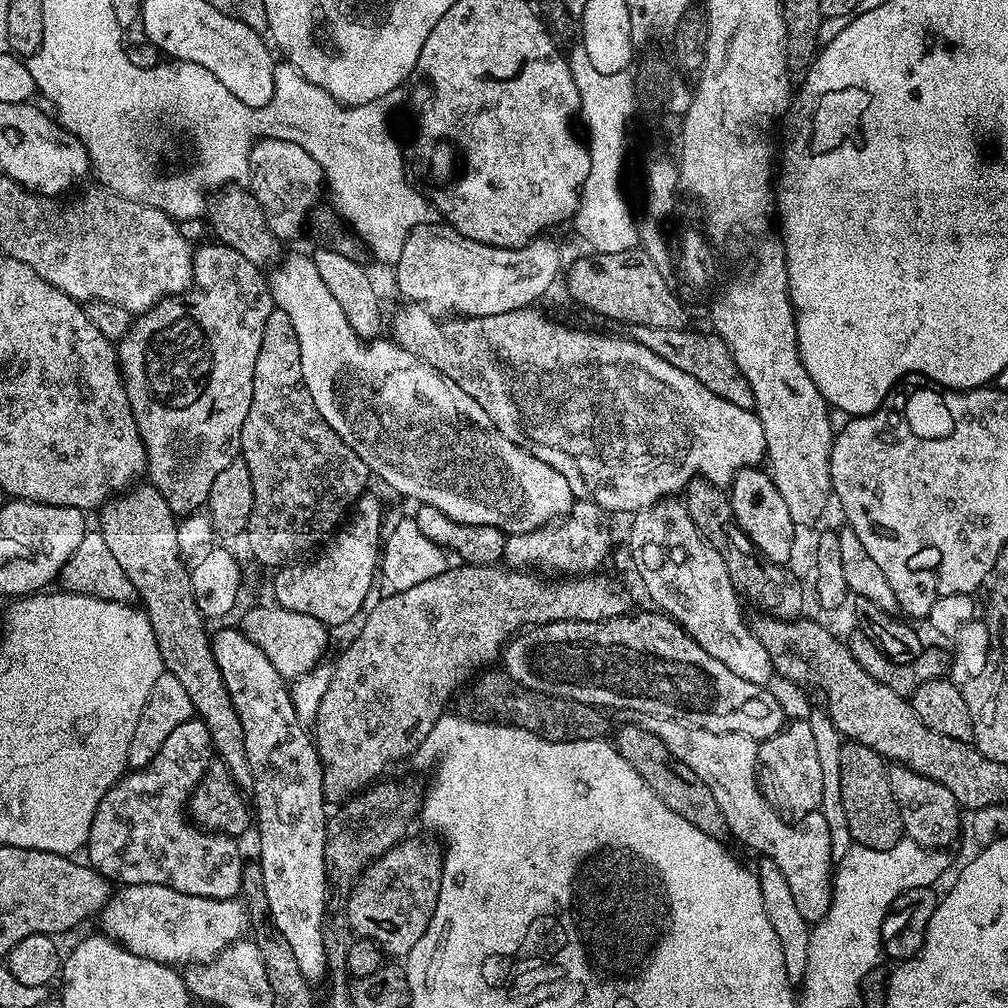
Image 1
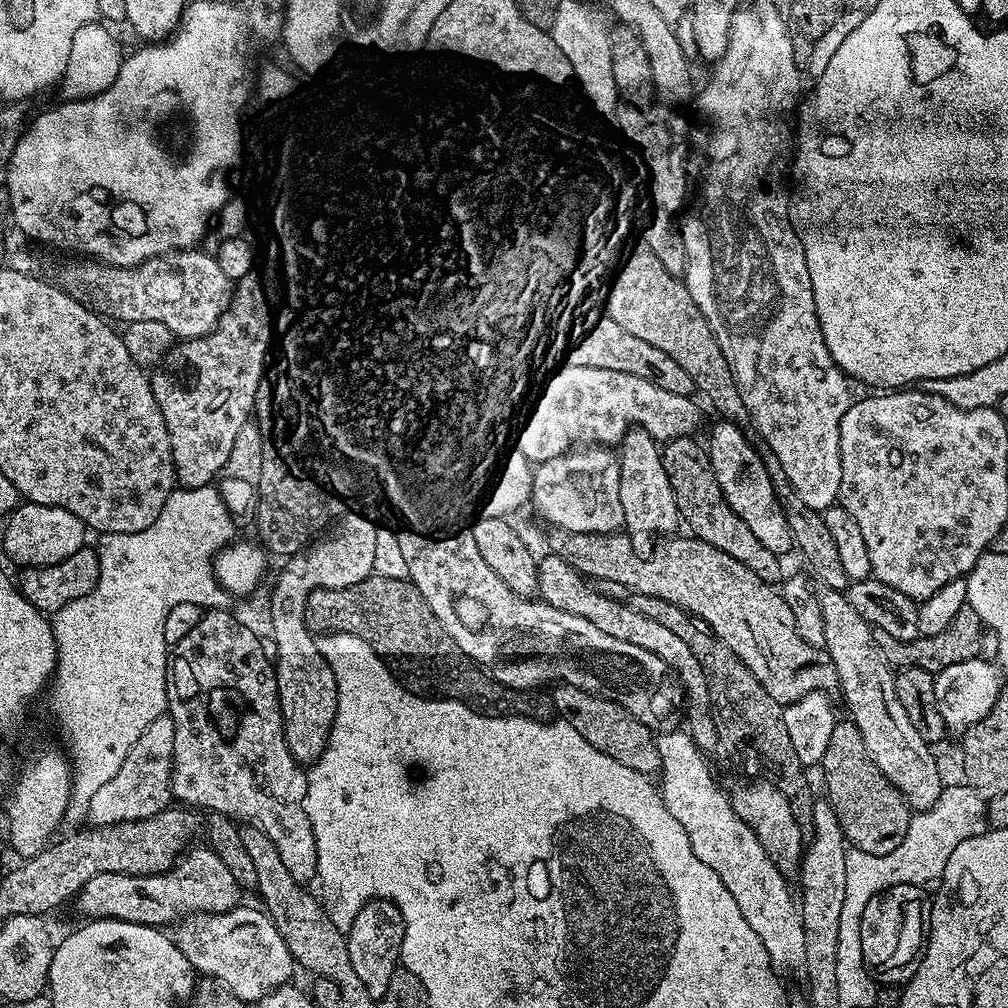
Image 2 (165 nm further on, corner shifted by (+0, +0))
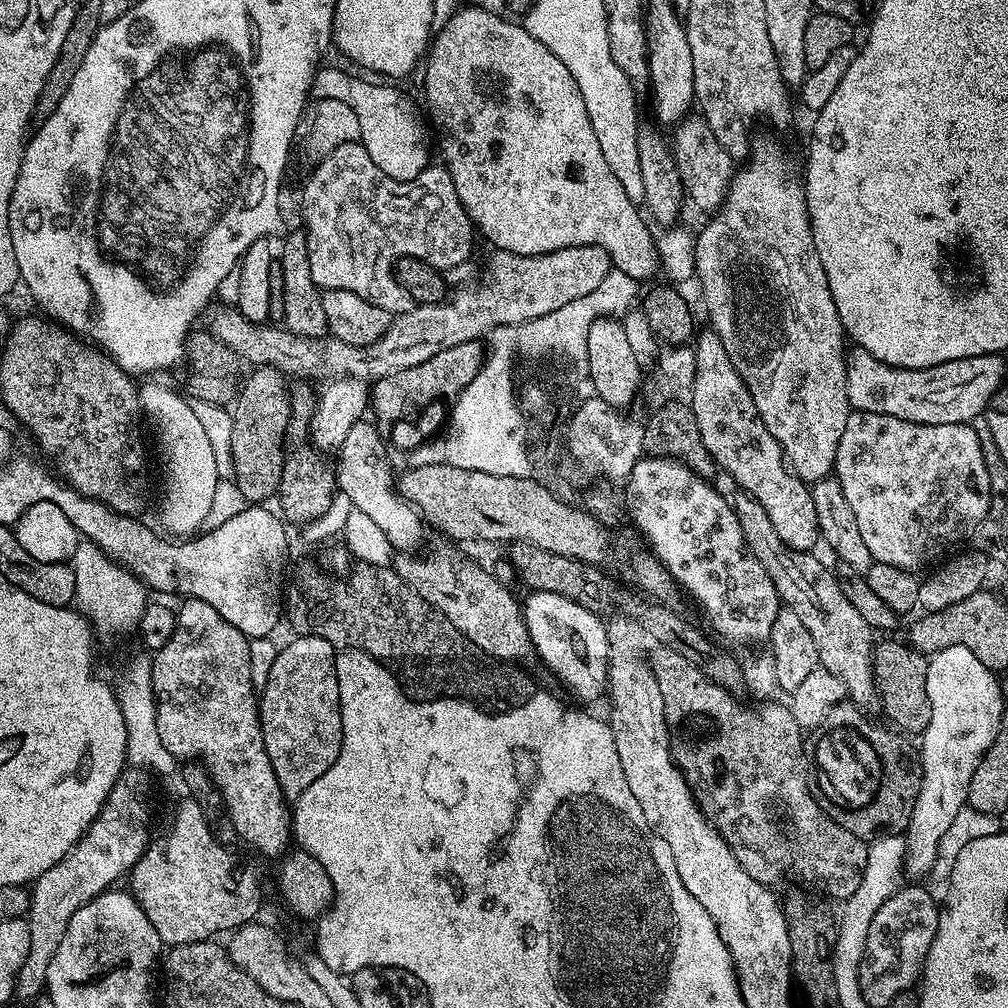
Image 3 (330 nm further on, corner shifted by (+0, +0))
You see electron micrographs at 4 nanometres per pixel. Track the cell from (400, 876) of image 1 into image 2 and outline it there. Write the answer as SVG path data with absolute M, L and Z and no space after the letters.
M372 900L364 904L362 910L354 918L354 922L346 933L350 963L358 973L362 986L366 986L366 994L377 1001L386 994L386 986L390 986L390 978L400 964L400 947L404 937L404 923L400 911L388 900Z

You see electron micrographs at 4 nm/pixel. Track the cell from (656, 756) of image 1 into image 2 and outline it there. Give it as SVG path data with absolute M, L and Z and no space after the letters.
M557 684L551 689L552 704L556 707L555 715L565 720L594 750L614 758L614 762L622 762L622 766L630 766L630 770L638 770L643 776L651 777L660 771L660 755L656 749L653 729L647 728L630 710L618 706L608 696L595 696L586 690L578 690L578 686Z

